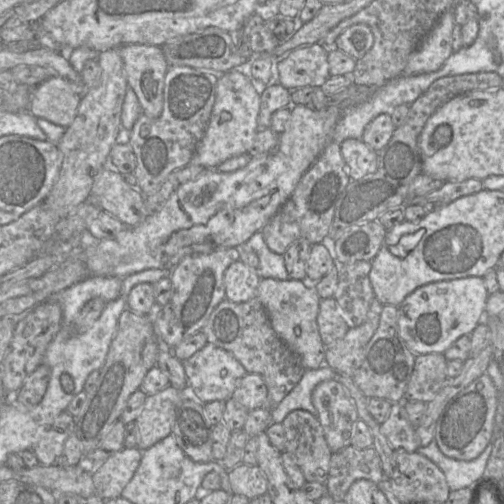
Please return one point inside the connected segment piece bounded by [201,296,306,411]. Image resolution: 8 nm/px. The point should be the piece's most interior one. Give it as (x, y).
(244, 329)

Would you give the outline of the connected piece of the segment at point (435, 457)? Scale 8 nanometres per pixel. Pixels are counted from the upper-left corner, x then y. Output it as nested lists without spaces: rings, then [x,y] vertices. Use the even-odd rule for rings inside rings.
[[[432,440],[417,452],[435,463],[444,473],[451,491],[474,486],[481,480],[495,441],[490,441],[484,451],[470,461],[456,460],[445,456]]]

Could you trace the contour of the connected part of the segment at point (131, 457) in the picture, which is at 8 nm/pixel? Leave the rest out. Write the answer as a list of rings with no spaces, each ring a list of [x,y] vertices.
[[[123,448],[100,464],[91,473],[94,495],[104,500],[120,497],[140,464],[142,452],[137,448]]]

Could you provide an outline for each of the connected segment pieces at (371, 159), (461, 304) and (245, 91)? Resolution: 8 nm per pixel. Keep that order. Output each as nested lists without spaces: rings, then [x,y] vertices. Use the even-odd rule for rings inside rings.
[[[349,138],[342,142],[341,153],[350,178],[360,179],[374,173],[378,167],[378,153],[362,139]]]
[[[463,277],[431,282],[409,294],[398,306],[399,334],[416,355],[444,353],[462,335],[471,335],[486,315],[488,298],[483,277]]]
[[[232,70],[219,74],[209,124],[188,165],[215,169],[231,157],[249,153],[258,133],[259,111],[260,88],[245,70]]]

